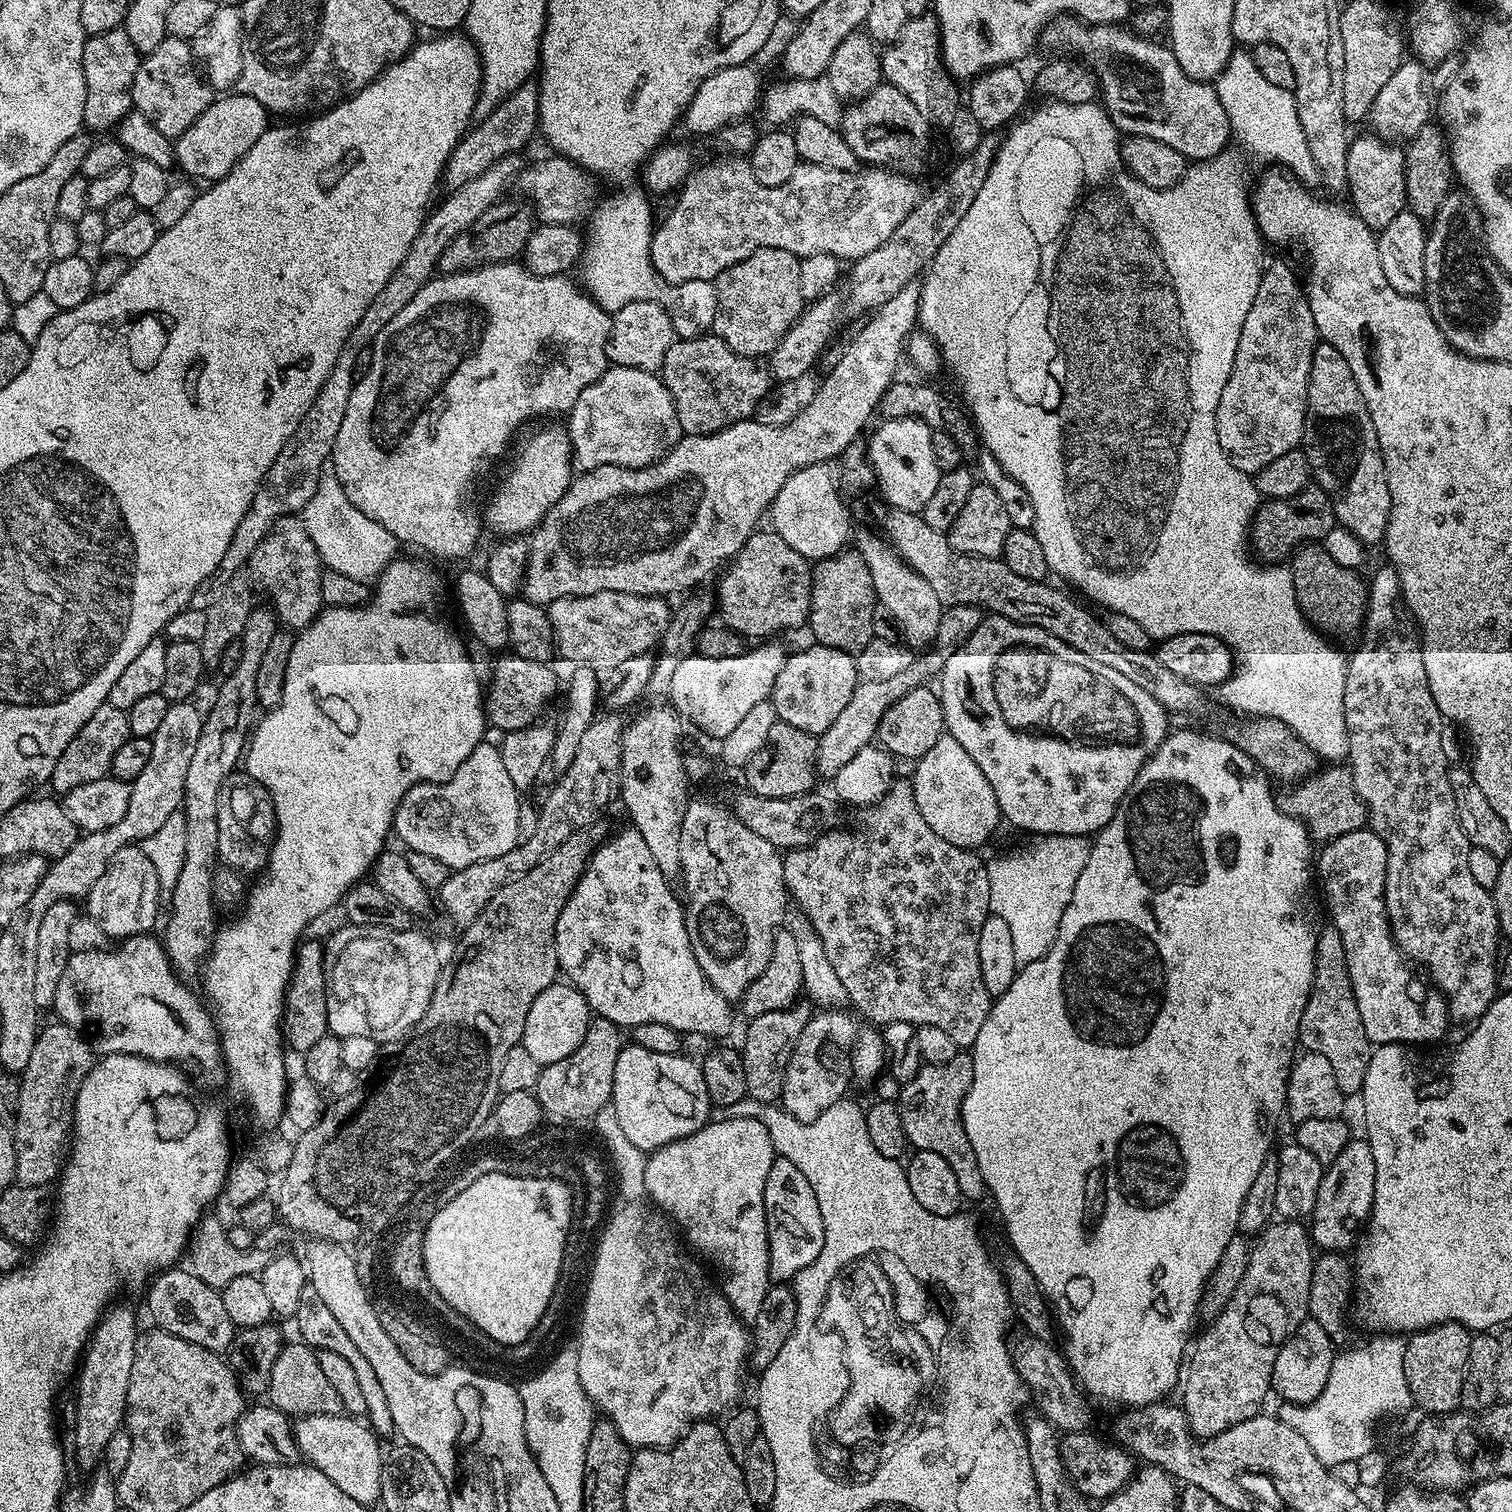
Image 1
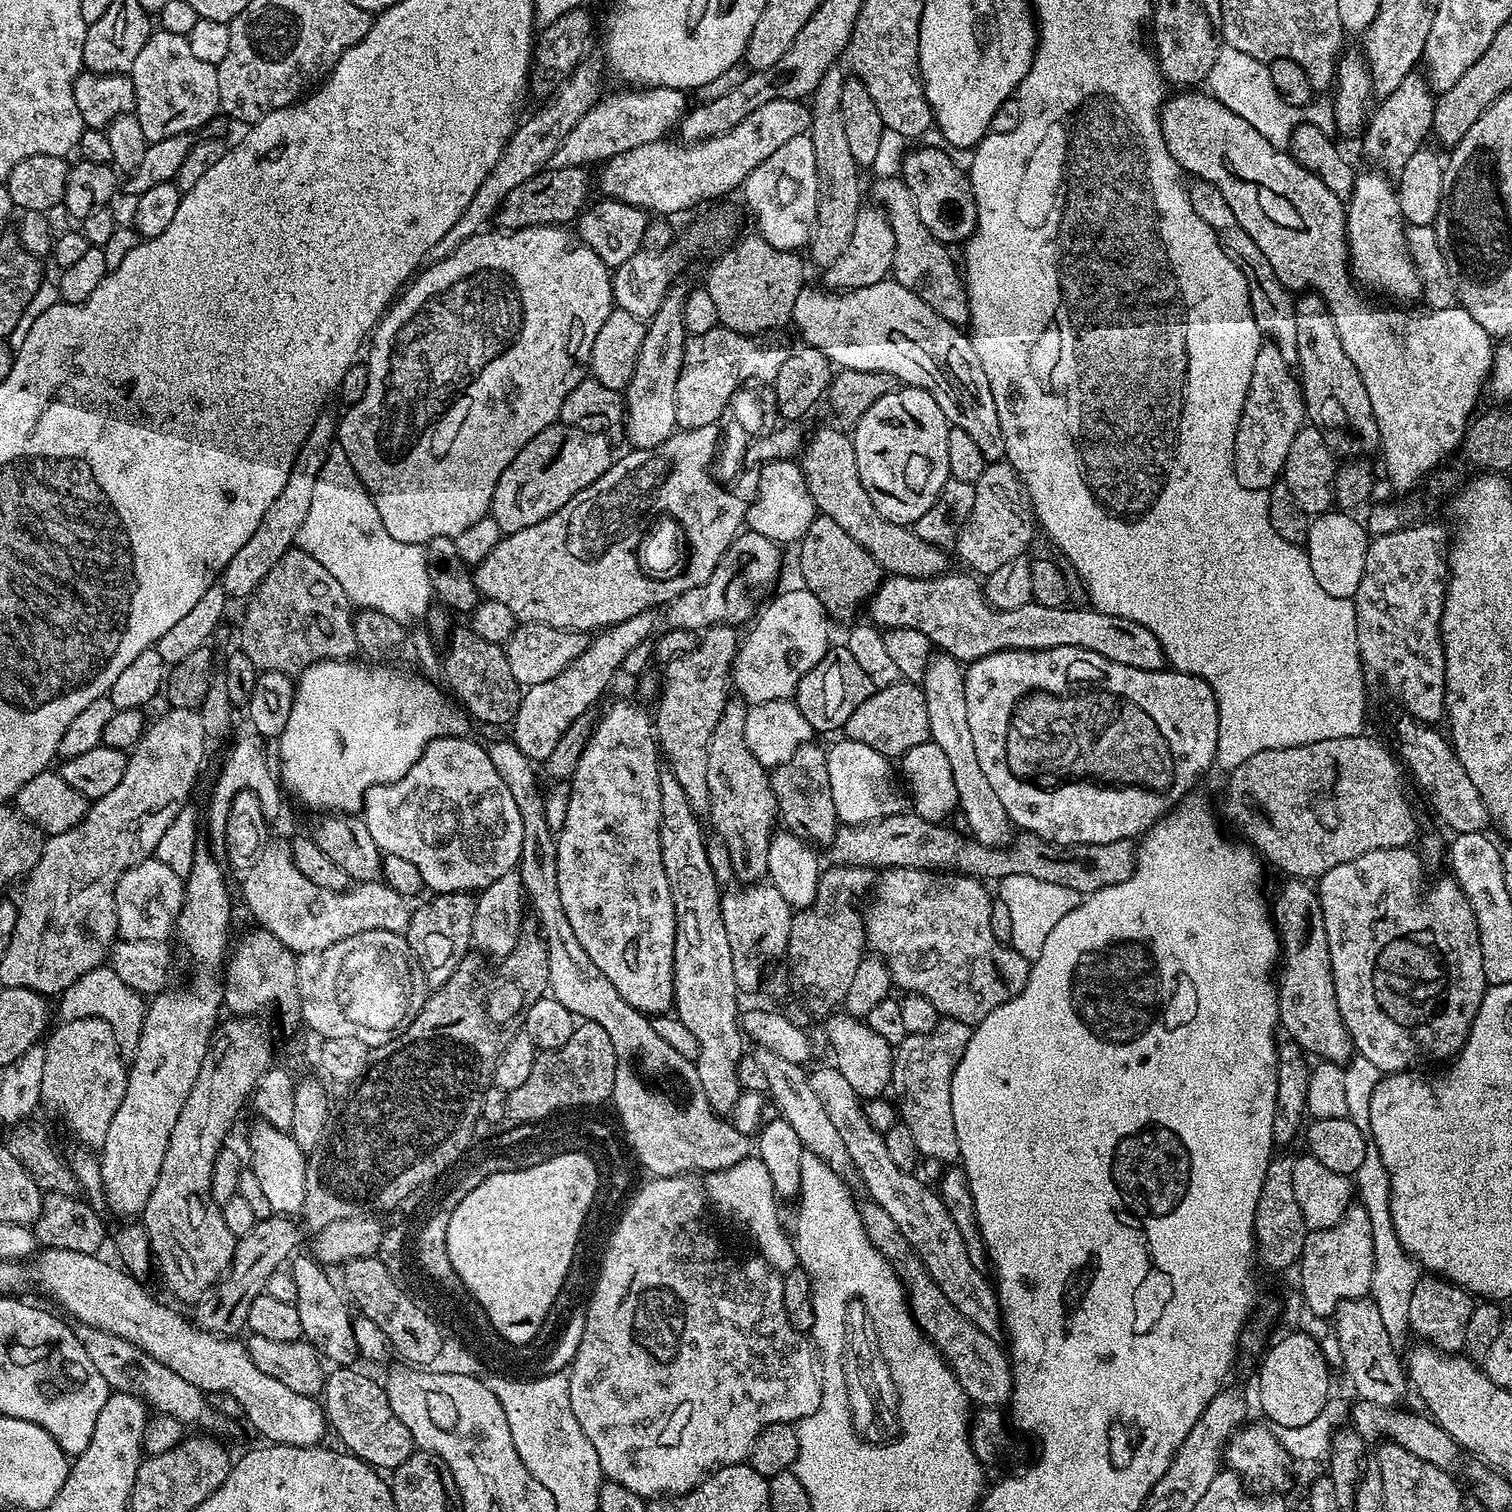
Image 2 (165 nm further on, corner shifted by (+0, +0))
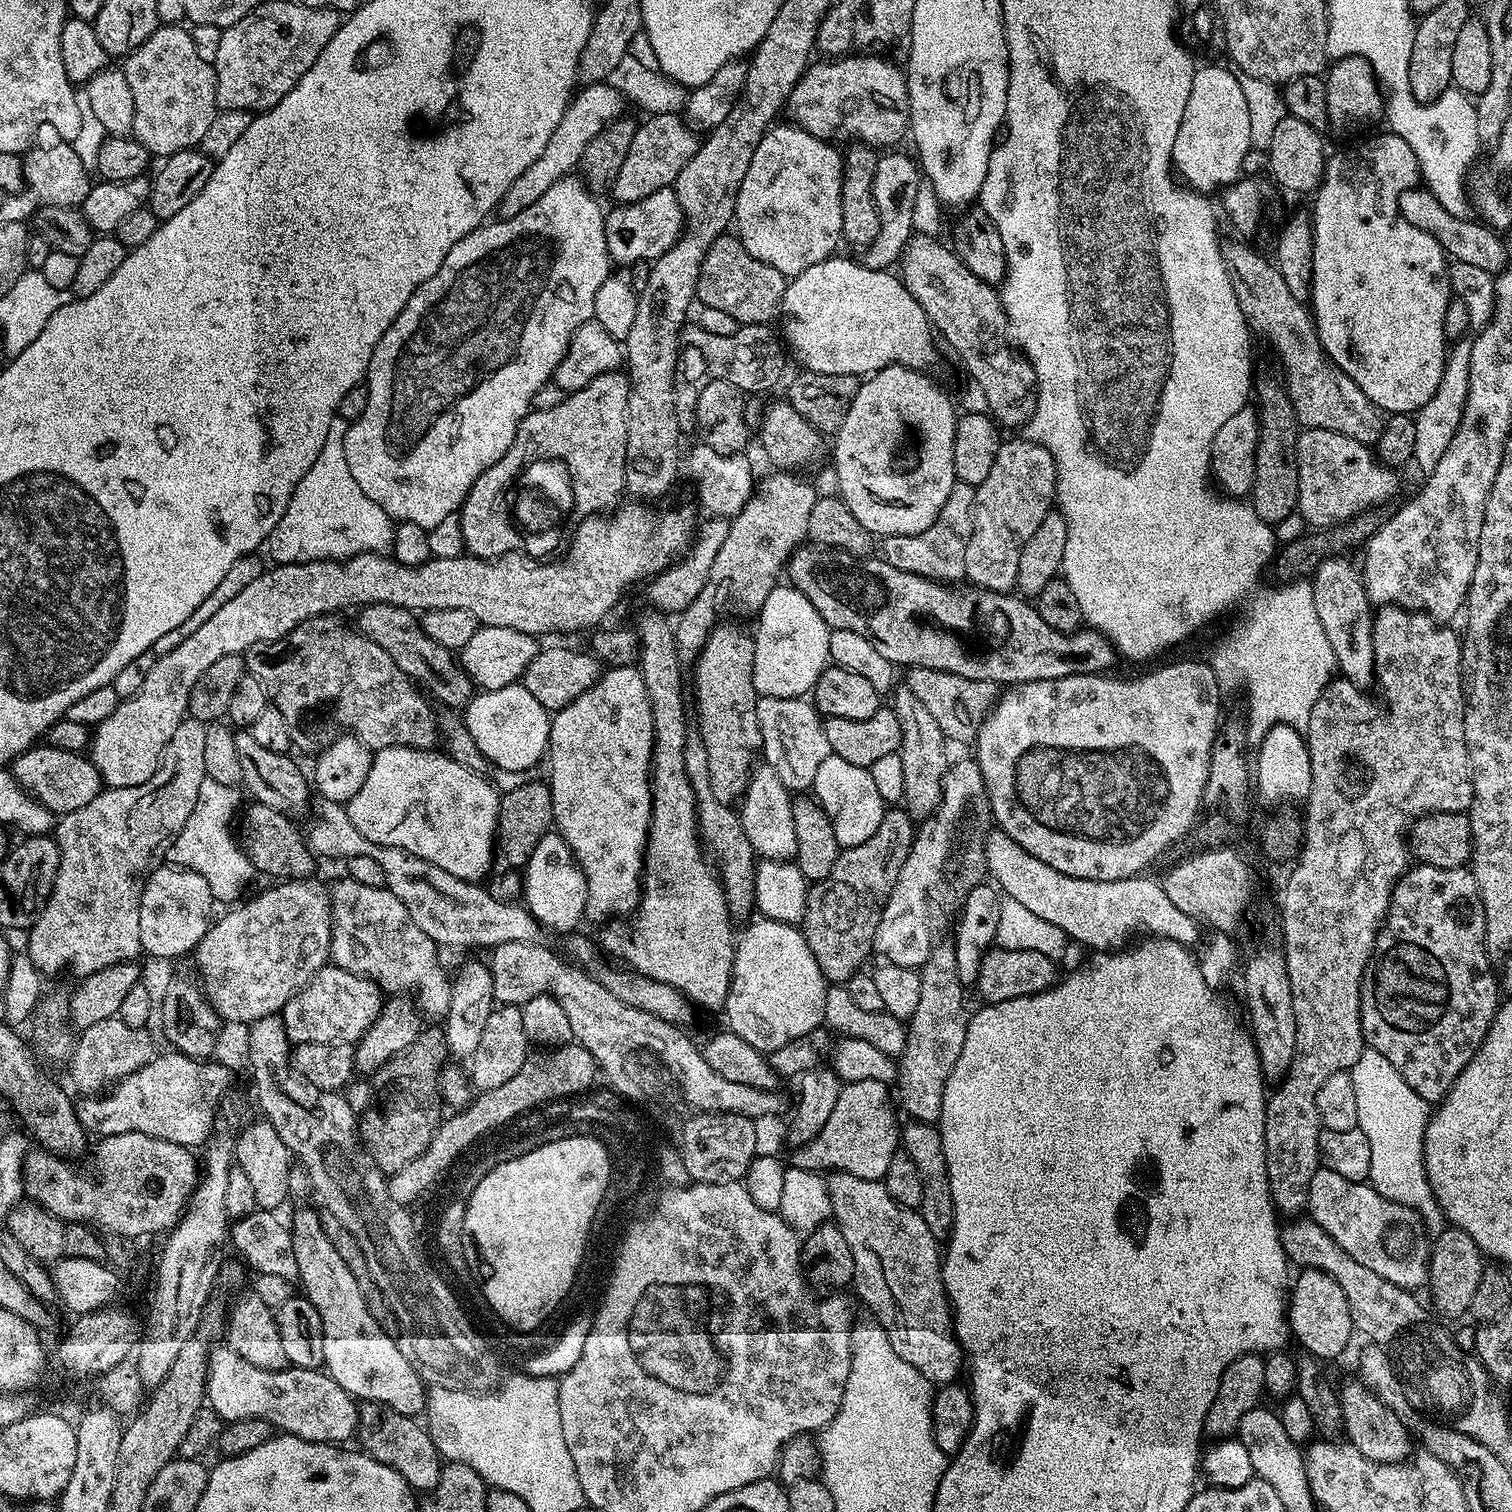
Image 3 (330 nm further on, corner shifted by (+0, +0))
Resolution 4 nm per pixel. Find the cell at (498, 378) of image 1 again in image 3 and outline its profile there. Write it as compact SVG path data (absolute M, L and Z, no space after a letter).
M569 174L554 182L554 186L550 186L550 190L546 190L546 194L542 194L534 206L526 206L522 214L514 214L514 218L509 220L493 219L466 234L466 238L462 238L462 242L458 242L454 250L446 254L446 262L438 266L438 274L434 274L434 278L426 278L426 282L422 282L422 286L410 294L410 302L402 306L402 314L398 314L398 318L390 322L390 330L382 334L368 367L366 410L363 410L361 417L349 423L344 449L346 466L350 466L350 474L354 474L354 482L358 482L362 494L366 494L370 502L378 502L378 506L382 506L384 513L394 522L414 522L414 526L429 529L438 526L442 518L459 513L474 482L478 482L480 475L490 470L490 466L494 466L494 462L498 462L498 458L510 450L518 434L518 426L533 411L534 394L538 394L538 390L542 390L542 386L555 377L558 362L562 362L574 330L593 319L598 286L602 286L602 282L606 282L610 275L610 257L604 229L606 212L600 209L596 201L599 199L589 191L585 181L575 180L574 177Z

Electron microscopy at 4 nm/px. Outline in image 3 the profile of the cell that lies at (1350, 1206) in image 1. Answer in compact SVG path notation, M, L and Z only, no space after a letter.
M1305 1268L1301 1276L1291 1281L1288 1297L1288 1327L1294 1340L1304 1347L1309 1356L1315 1356L1321 1362L1336 1360L1348 1348L1354 1337L1354 1325L1350 1318L1350 1306L1346 1294L1330 1274L1317 1268Z

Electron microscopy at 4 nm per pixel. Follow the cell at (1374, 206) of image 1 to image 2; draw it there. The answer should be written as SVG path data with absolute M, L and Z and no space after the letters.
M1414 70L1410 73L1406 78L1402 78L1402 83L1399 84L1398 90L1394 90L1394 94L1390 94L1389 96L1383 97L1375 105L1374 111L1371 113L1370 119L1367 121L1366 127L1363 129L1362 137L1364 136L1364 152L1369 156L1370 159L1373 160L1375 167L1379 169L1379 171L1385 174L1398 174L1403 170L1403 167L1406 165L1406 162L1409 161L1410 156L1414 154L1416 151L1423 149L1425 147L1426 142L1424 139L1429 139L1430 133L1432 131L1432 123L1434 122L1434 106L1436 105L1436 96L1434 95L1434 89L1431 84L1428 83L1427 75L1421 74L1419 76L1419 71Z

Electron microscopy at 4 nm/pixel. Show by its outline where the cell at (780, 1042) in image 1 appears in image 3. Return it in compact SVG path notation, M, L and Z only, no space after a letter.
M892 806L887 809L885 816L882 818L881 825L878 826L878 830L872 837L867 838L866 842L862 842L861 845L855 845L853 848L844 848L840 853L840 857L834 862L834 866L830 870L830 874L825 880L817 880L808 889L808 901L805 904L805 912L802 921L802 931L806 942L810 946L810 950L813 951L814 958L817 959L818 966L821 967L821 972L828 982L833 985L843 985L851 976L857 975L861 971L860 968L864 964L864 959L868 955L873 955L874 949L872 943L874 942L874 934L878 930L878 922L882 918L882 910L886 906L886 902L890 898L890 894L894 890L894 882L898 882L898 874L902 870L902 866L906 862L908 857L908 851L912 849L912 842L914 839L914 820L909 816L907 811L900 806Z

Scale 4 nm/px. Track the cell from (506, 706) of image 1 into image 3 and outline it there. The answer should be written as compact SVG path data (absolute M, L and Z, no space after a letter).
M366 604L359 609L360 617L354 621L361 636L370 638L394 658L394 662L408 675L408 679L433 692L441 705L453 710L465 707L474 695L474 685L460 667L453 649L434 642L424 633L421 621L414 617L413 609L393 604Z

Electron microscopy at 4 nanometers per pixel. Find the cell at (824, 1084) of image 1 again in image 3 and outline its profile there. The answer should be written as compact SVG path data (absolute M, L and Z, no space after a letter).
M972 758L960 760L957 764L955 761L944 775L940 805L919 825L912 842L912 849L908 851L906 862L898 874L898 882L894 882L894 890L882 910L882 918L878 922L878 930L874 934L872 946L877 953L881 952L884 955L881 957L887 963L917 970L923 968L933 948L943 937L940 935L947 928L949 931L954 917L964 907L968 892L974 890L974 886L985 883L989 871L984 847L988 841L988 834L993 828L992 800L988 796L988 787L979 764Z

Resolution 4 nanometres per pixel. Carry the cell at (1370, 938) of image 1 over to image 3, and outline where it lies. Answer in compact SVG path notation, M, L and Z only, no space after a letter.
M1417 863L1409 867L1408 871L1401 876L1392 890L1392 904L1388 907L1386 923L1376 935L1376 945L1372 951L1372 957L1364 971L1364 979L1360 982L1360 1021L1362 1022L1362 1034L1365 1045L1378 1054L1386 1054L1394 1070L1414 1086L1414 1090L1422 1099L1428 1101L1429 1105L1439 1105L1454 1086L1458 1074L1462 1074L1464 1067L1472 1061L1474 1054L1482 1046L1486 1034L1492 1025L1492 1019L1496 1016L1496 1009L1502 1000L1502 992L1498 987L1498 976L1494 971L1493 961L1488 958L1488 950L1484 947L1484 907L1482 898L1478 894L1478 882L1474 882L1474 874L1467 867L1462 868L1439 868L1429 864Z

